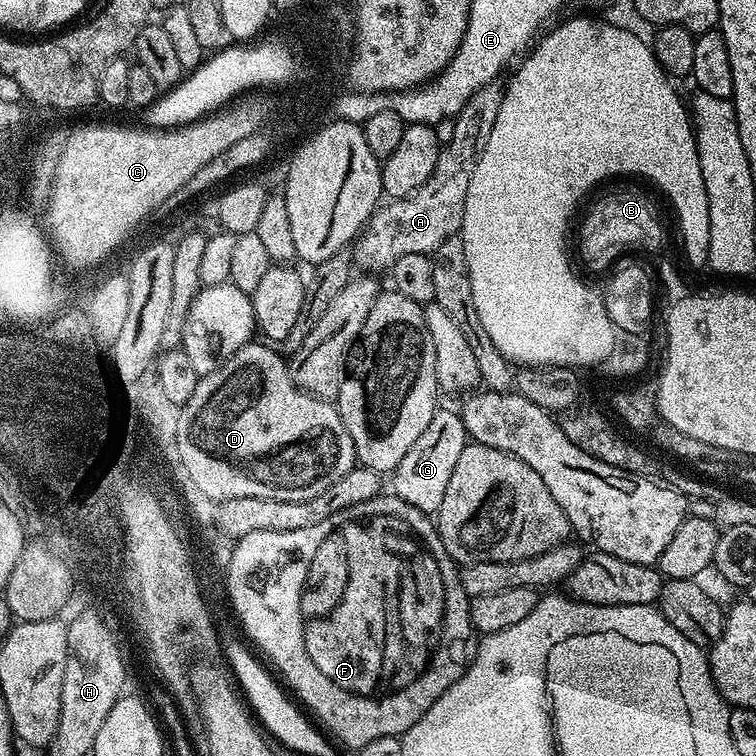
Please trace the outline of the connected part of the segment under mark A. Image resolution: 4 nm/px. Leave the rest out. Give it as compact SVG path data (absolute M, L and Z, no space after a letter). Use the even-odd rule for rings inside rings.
M493 82L482 90L478 90L466 102L460 113L451 121L452 137L443 141L438 154L438 166L434 166L434 174L414 190L414 194L403 196L400 200L392 200L383 206L377 207L371 220L364 225L358 239L354 244L354 264L357 269L367 270L372 274L380 274L380 271L390 270L398 258L405 254L429 254L435 252L446 238L457 235L462 226L462 218L466 210L466 190L470 190L470 178L474 178L474 166L478 166L482 150L486 146L486 138L490 138L490 130L494 130L494 118L498 118L498 110L502 106L504 93L501 85Z

